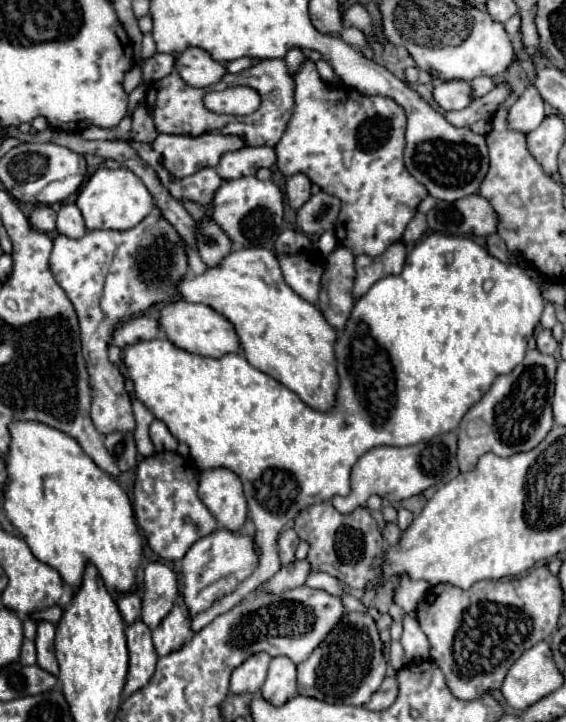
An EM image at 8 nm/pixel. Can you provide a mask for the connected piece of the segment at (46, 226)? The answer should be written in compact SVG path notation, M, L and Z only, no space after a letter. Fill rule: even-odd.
M35 205L29 215L29 221L37 231L49 233L49 231L55 231L55 215L57 213L51 205Z

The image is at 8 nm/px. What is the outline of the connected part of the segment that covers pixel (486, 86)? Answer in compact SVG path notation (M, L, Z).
M479 77L479 79L471 81L469 85L473 87L473 89L471 89L473 97L483 97L487 91L491 91L491 87L495 87L493 79L489 79L489 77Z

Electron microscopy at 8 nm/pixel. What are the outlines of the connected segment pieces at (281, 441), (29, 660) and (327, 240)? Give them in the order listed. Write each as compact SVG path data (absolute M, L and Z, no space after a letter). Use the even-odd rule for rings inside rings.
M431 233L427 235L421 243L417 243L413 247L413 251L407 255L405 267L401 271L401 275L389 275L385 279L379 279L363 297L359 297L351 309L351 315L345 323L345 329L337 331L337 341L335 341L335 361L337 361L337 377L339 377L339 387L337 387L337 403L329 409L329 411L317 411L311 409L309 405L305 405L299 395L295 395L293 391L289 391L285 385L281 385L279 381L275 381L271 375L251 367L247 363L247 359L243 359L241 353L227 353L223 357L201 357L201 355L193 355L189 351L177 349L171 341L167 341L165 337L159 339L151 339L151 341L139 341L131 347L125 349L125 357L123 363L127 367L127 373L131 377L131 381L135 383L135 393L137 399L141 399L145 403L145 407L163 423L167 423L169 431L177 437L177 441L183 441L189 445L191 449L191 457L193 461L201 467L201 469L211 469L211 467L227 467L231 471L235 471L243 483L243 491L249 503L249 511L251 511L251 519L255 523L255 543L261 551L259 555L259 567L253 571L253 575L249 579L245 579L231 595L227 595L227 599L219 599L219 603L215 603L215 607L207 609L205 613L199 613L195 619L191 619L191 631L201 631L207 623L211 623L211 619L215 619L215 615L219 615L219 611L227 611L227 607L231 607L231 603L239 603L239 599L243 599L243 595L251 595L251 591L255 591L257 587L265 585L279 569L281 569L281 561L279 561L279 553L277 553L277 535L279 531L291 523L299 511L303 511L309 505L321 503L321 501L329 501L335 495L349 495L351 491L351 469L357 463L357 459L369 451L371 447L379 447L379 445L395 445L395 447L407 447L411 443L419 443L421 439L431 439L431 435L443 435L447 431L455 431L459 421L463 419L463 415L469 411L471 405L475 405L491 387L491 383L495 381L497 375L503 373L511 373L515 369L515 365L519 365L525 357L527 351L527 339L531 337L535 325L539 323L539 317L543 313L543 297L541 297L541 289L539 285L521 269L515 265L505 265L503 261L495 259L493 255L489 255L489 251L485 247L481 247L479 243L475 243L473 239L467 237L447 237L447 235L439 235L439 233Z
M25 639L25 641L23 641L19 661L21 661L21 663L27 663L27 665L35 665L37 655L35 655L35 643L33 643L33 641L29 641L29 639Z
M325 231L319 235L319 239L314 242L314 248L323 253L327 257L327 253L331 253L335 249L335 233L333 231Z

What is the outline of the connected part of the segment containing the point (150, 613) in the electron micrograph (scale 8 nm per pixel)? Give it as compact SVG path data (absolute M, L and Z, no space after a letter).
M149 563L141 583L141 621L155 629L177 597L177 577L165 563Z

